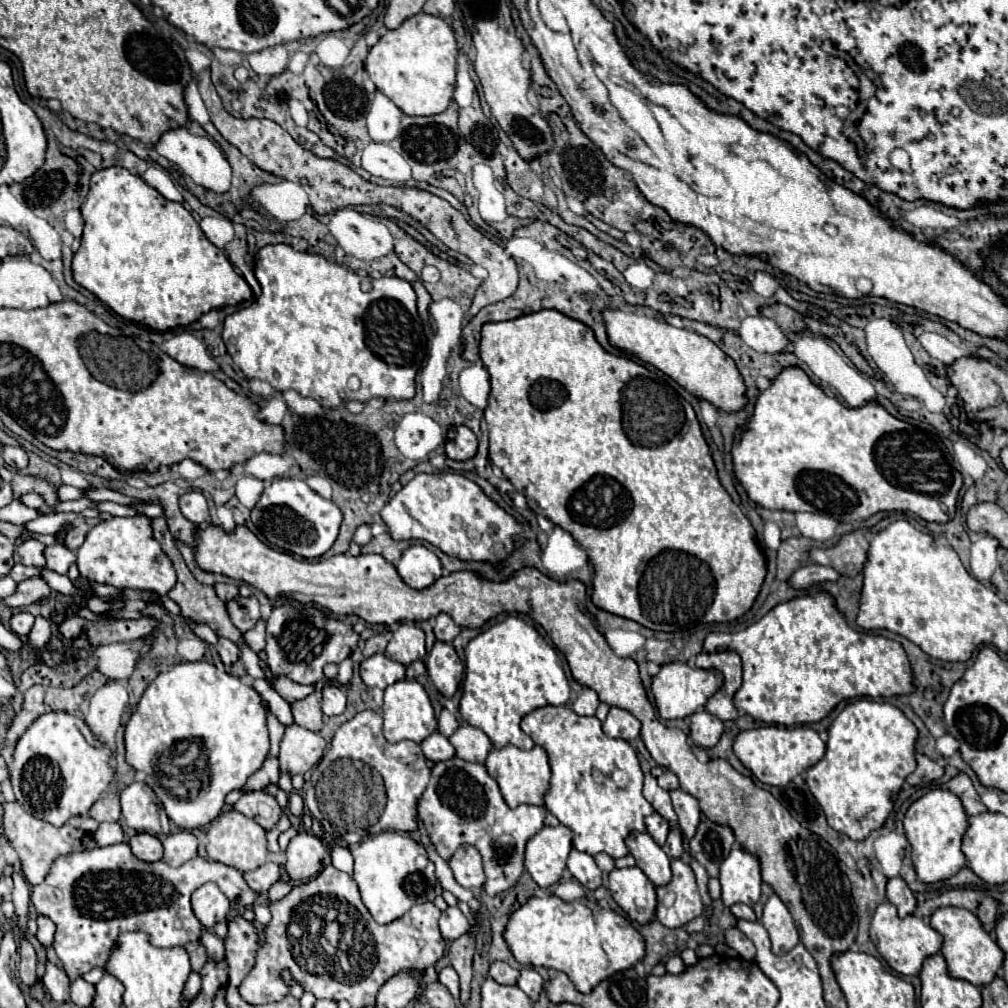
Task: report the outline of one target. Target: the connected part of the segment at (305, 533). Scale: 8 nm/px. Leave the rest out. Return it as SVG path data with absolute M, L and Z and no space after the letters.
M274 478L272 484L264 488L258 504L250 512L250 518L274 548L302 558L318 558L332 548L342 522L342 512L334 502L324 500L310 490L304 480Z

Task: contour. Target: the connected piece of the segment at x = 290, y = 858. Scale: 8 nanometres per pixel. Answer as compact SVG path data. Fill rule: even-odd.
M298 832L286 848L286 872L292 880L308 880L320 874L324 856L326 848L316 836Z

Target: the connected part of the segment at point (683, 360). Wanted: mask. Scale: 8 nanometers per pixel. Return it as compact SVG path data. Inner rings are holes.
M606 310L602 312L602 318L606 322L612 346L636 356L642 362L656 366L696 398L708 400L714 408L724 412L740 412L748 404L746 384L734 360L730 360L730 356L726 356L716 344L712 344L704 336L674 328L666 322L658 322L650 316L634 312Z

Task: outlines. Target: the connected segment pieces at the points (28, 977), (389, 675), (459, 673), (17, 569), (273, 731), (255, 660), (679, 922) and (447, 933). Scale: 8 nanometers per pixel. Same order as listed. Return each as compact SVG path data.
M22 940L20 942L20 966L18 966L18 974L20 974L20 980L30 986L34 984L38 978L36 978L36 952L32 948L32 944L28 940Z
M374 654L360 664L360 676L368 688L386 688L398 680L404 680L406 666L386 654Z
M436 642L428 656L426 670L428 670L428 678L430 678L432 686L444 698L452 698L458 692L458 686L464 676L464 664L456 656L452 644Z
M14 564L12 570L10 570L10 578L16 580L16 582L26 580L26 578L30 578L30 576L34 576L34 574L40 574L40 570L28 568L28 566L22 566L22 564Z
M266 708L266 712L268 712L268 730L270 730L270 754L272 754L272 758L276 758L280 740L284 736L284 726L270 714L268 708Z
M244 644L240 656L242 656L242 662L244 662L244 666L246 666L246 670L248 670L248 674L250 674L252 678L264 678L264 670L260 668L260 658L258 658L256 652L252 652L252 650Z
M672 860L672 880L656 892L656 918L668 928L680 928L704 912L694 872L684 860Z
M446 908L440 916L440 932L446 940L456 940L468 932L468 920L460 908Z

